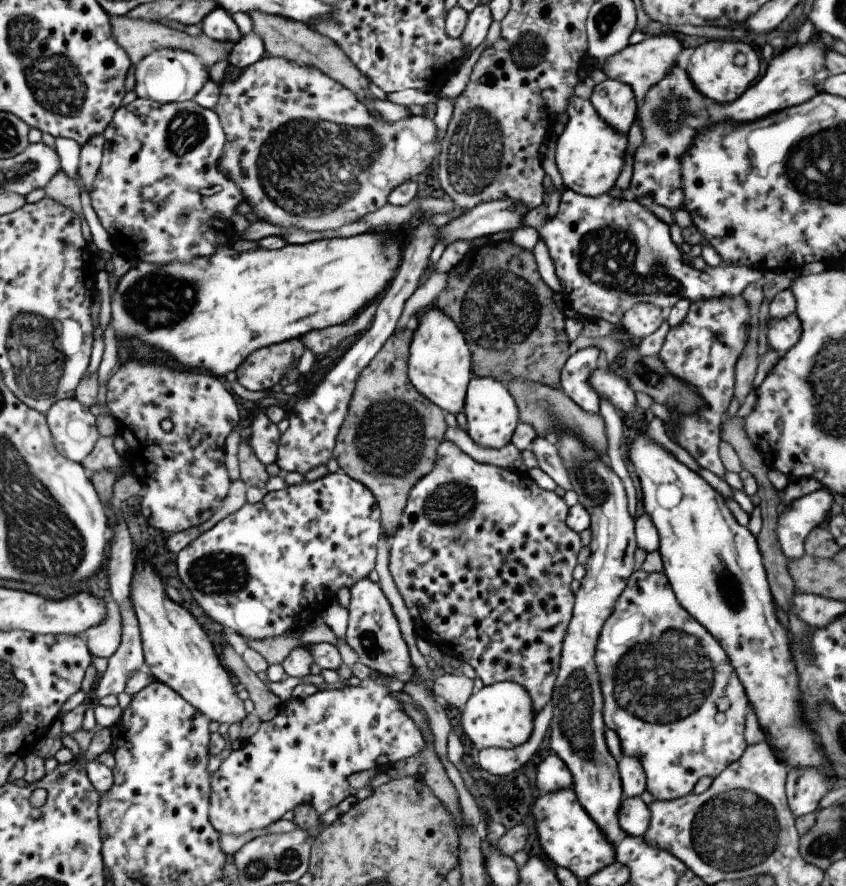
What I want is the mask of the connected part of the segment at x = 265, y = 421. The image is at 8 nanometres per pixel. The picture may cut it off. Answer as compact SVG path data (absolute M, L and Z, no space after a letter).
M267 411L254 412L250 418L252 433L248 440L250 448L260 462L266 466L277 459L279 438L281 437L278 425L270 420Z

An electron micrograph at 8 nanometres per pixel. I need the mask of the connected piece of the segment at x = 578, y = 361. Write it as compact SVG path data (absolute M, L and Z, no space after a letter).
M598 347L574 349L561 370L560 384L564 392L590 414L599 414L601 396L591 387L589 381L598 369L596 360L600 356Z

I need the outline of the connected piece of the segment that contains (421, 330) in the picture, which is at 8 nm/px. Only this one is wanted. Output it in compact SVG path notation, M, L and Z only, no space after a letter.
M433 307L413 320L413 335L409 344L407 373L410 382L426 400L446 412L458 414L464 408L473 372L471 350L463 332L447 314Z

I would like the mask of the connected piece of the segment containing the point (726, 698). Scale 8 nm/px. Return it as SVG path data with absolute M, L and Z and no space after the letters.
M635 570L602 627L595 663L604 694L604 722L620 739L624 755L637 758L647 776L647 790L656 800L692 793L702 776L716 778L746 750L744 722L749 700L722 645L675 597L664 572Z

